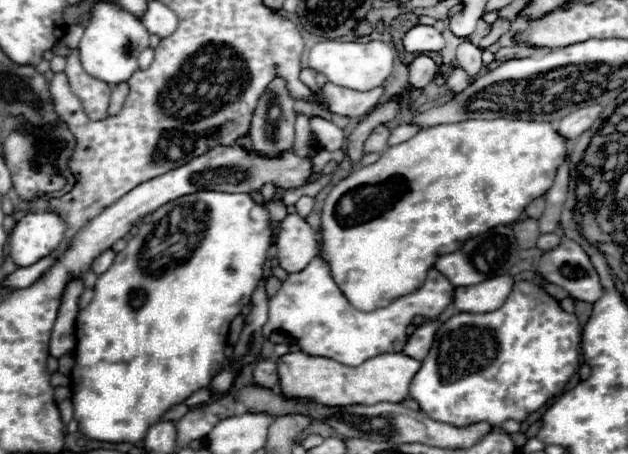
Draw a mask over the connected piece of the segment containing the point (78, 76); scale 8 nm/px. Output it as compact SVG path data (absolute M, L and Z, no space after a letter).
M76 49L68 57L66 73L72 85L72 93L80 99L84 113L90 119L104 119L108 115L108 103L110 103L110 93L112 93L110 85L84 71Z

